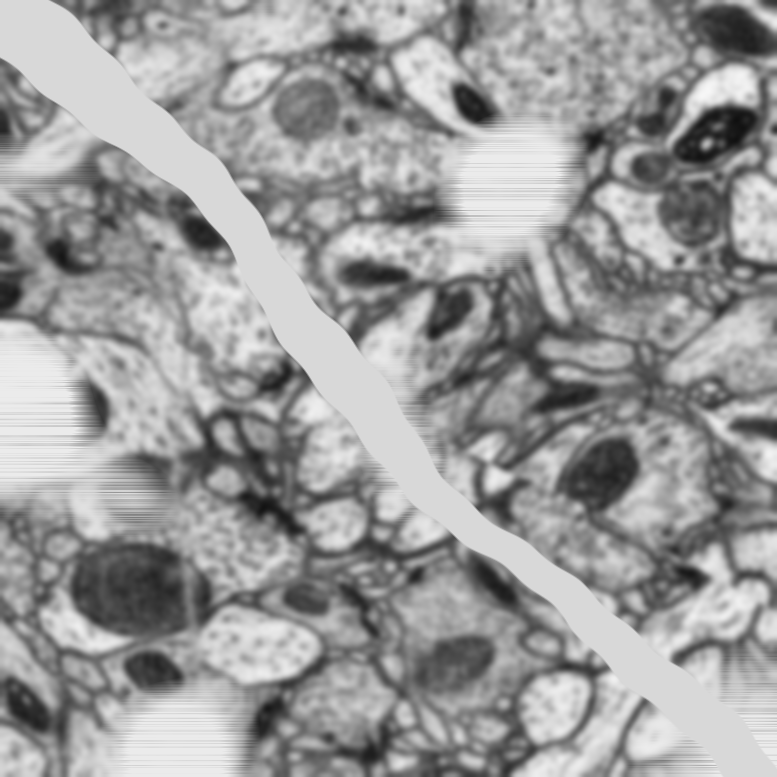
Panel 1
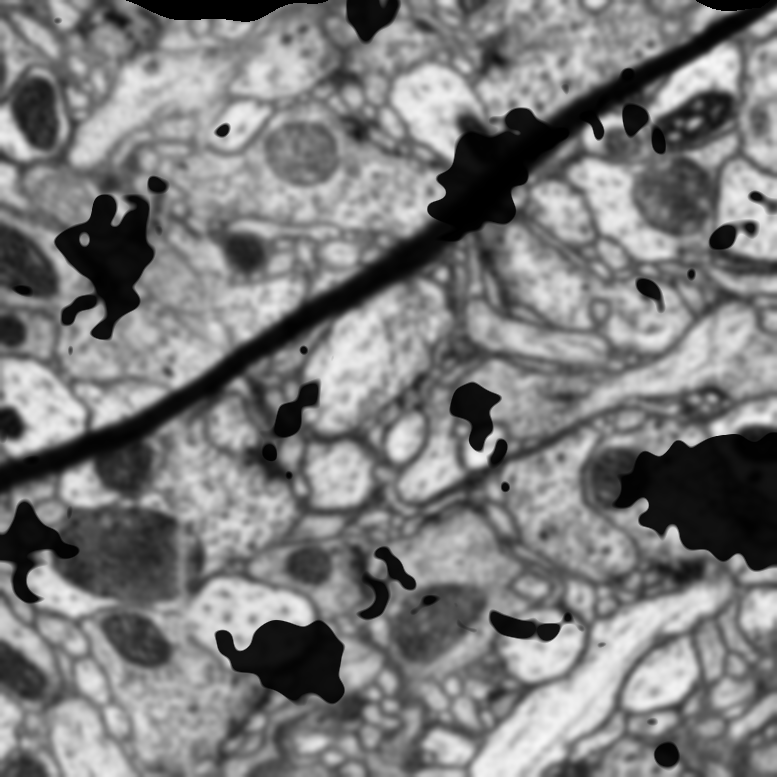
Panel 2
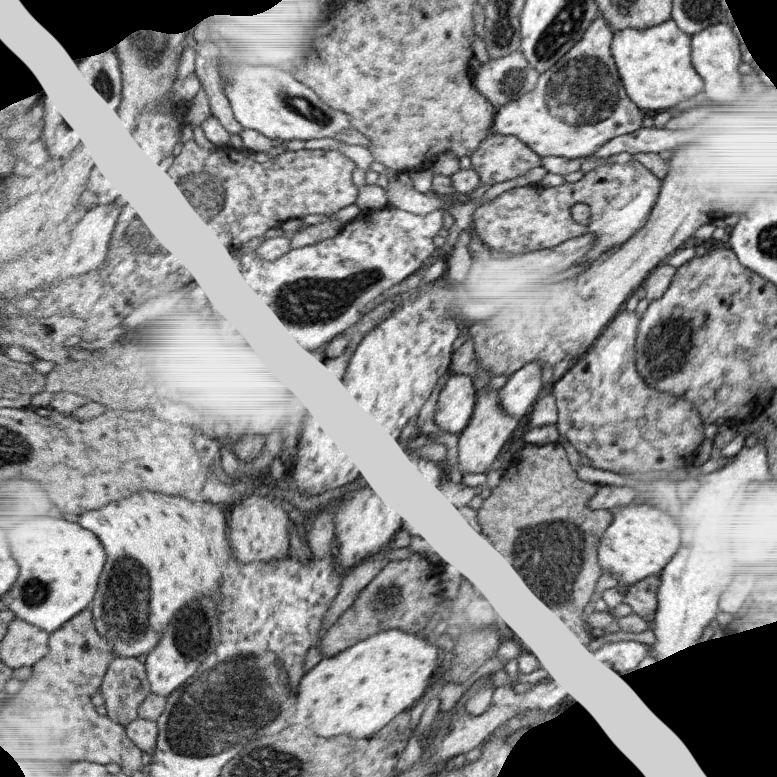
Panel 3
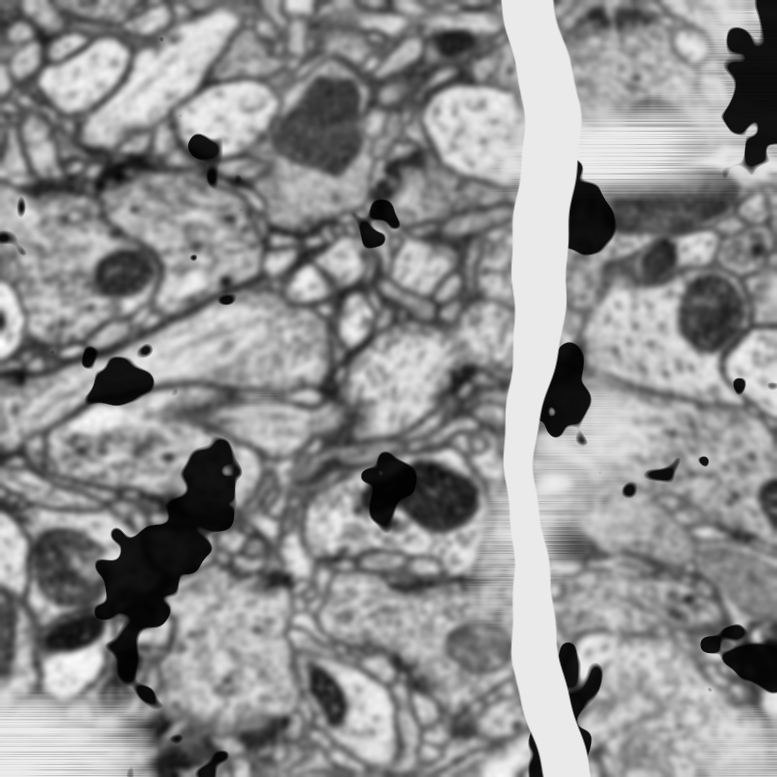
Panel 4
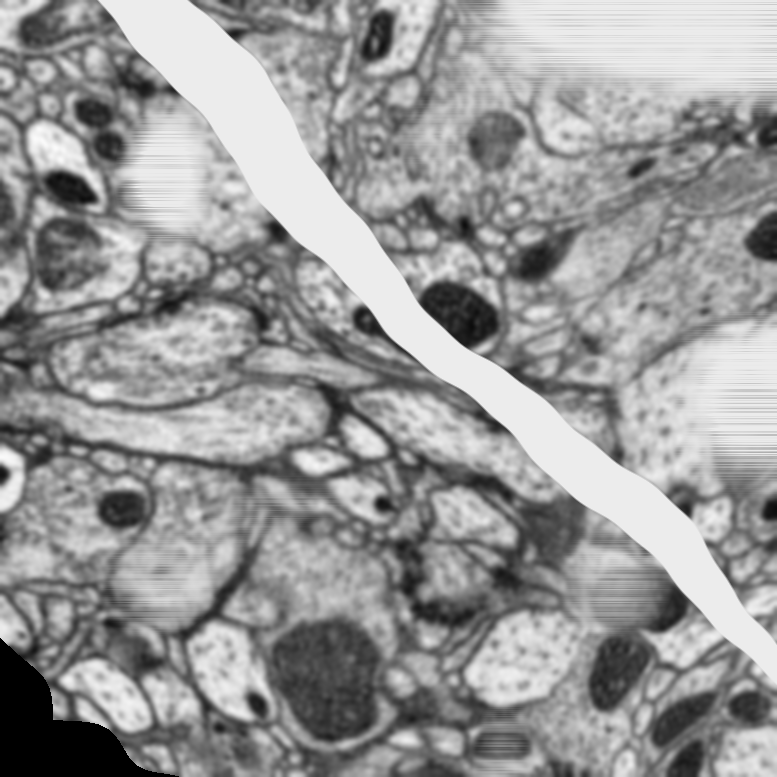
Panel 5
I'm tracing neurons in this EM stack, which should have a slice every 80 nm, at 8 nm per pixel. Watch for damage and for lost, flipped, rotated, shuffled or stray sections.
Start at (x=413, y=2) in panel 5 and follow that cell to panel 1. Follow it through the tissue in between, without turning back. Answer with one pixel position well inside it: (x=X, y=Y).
(x=430, y=74)

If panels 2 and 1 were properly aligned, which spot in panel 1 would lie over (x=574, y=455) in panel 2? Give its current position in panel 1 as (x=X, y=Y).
(x=560, y=458)

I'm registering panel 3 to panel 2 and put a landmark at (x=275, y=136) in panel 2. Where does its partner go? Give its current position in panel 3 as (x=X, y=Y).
(x=130, y=226)

